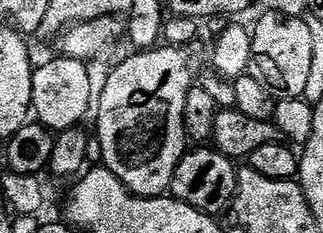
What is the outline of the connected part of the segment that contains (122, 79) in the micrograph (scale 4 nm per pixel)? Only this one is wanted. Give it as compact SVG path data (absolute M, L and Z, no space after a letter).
M154 47L144 51L134 52L134 57L129 57L126 61L121 61L113 69L113 74L105 81L105 86L100 86L99 100L95 105L95 113L97 109L97 141L101 144L101 157L104 168L110 169L116 177L125 185L130 193L134 194L137 189L159 189L163 194L168 190L171 179L175 175L175 167L181 161L183 146L181 146L181 137L183 138L183 122L185 119L185 104L187 103L187 95L190 89L194 88L195 77L193 81L193 73L189 70L189 57L181 50L181 47L165 47L169 49L161 49L162 47Z

